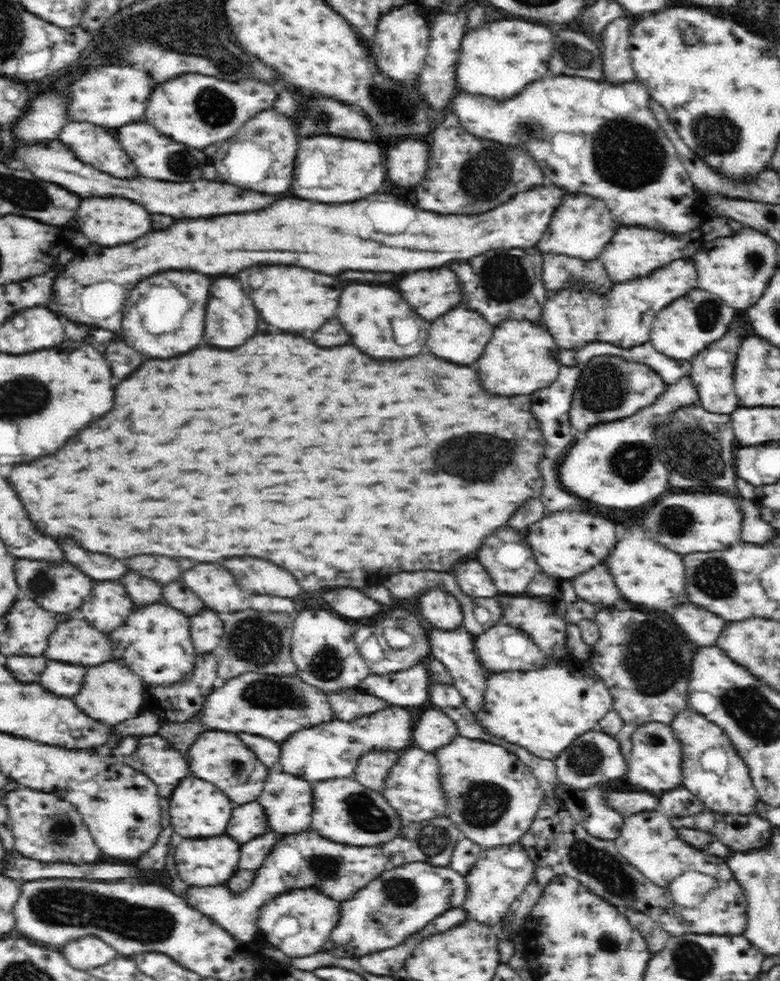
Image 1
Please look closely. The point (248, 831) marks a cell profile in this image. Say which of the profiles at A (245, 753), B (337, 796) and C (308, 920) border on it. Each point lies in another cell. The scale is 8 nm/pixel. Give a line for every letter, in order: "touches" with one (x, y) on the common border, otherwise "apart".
A: touches (247, 802)
B: apart
C: apart

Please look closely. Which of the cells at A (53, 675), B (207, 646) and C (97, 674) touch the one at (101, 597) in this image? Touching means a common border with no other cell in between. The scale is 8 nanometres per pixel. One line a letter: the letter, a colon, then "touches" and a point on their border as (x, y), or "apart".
A: apart
B: apart
C: apart

